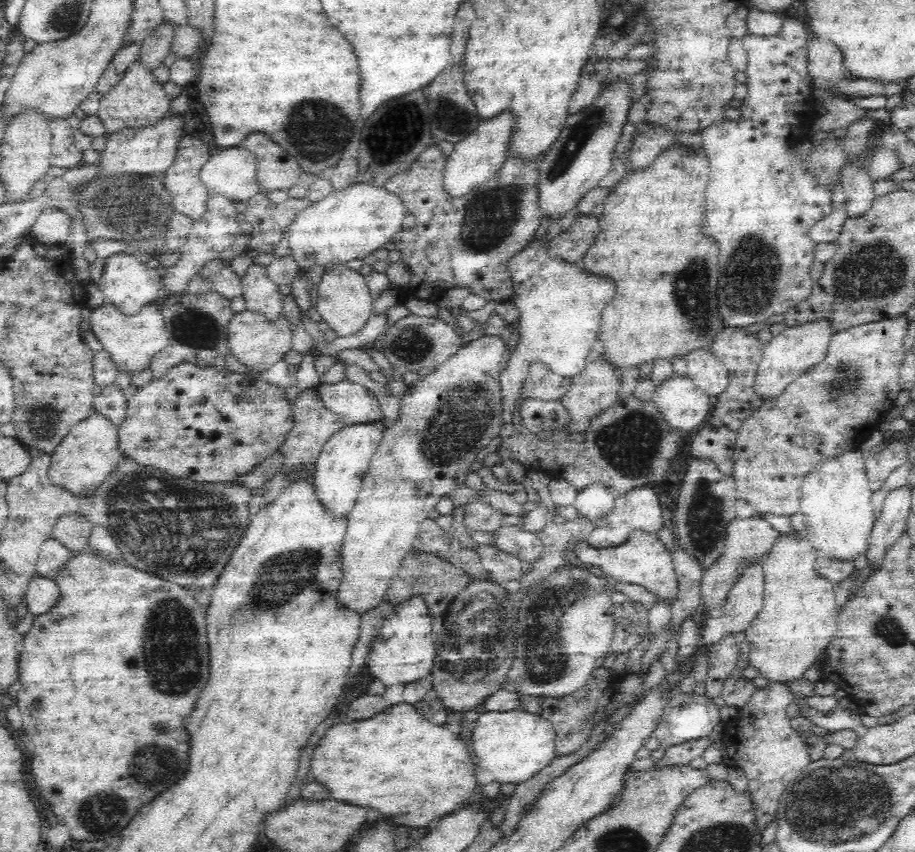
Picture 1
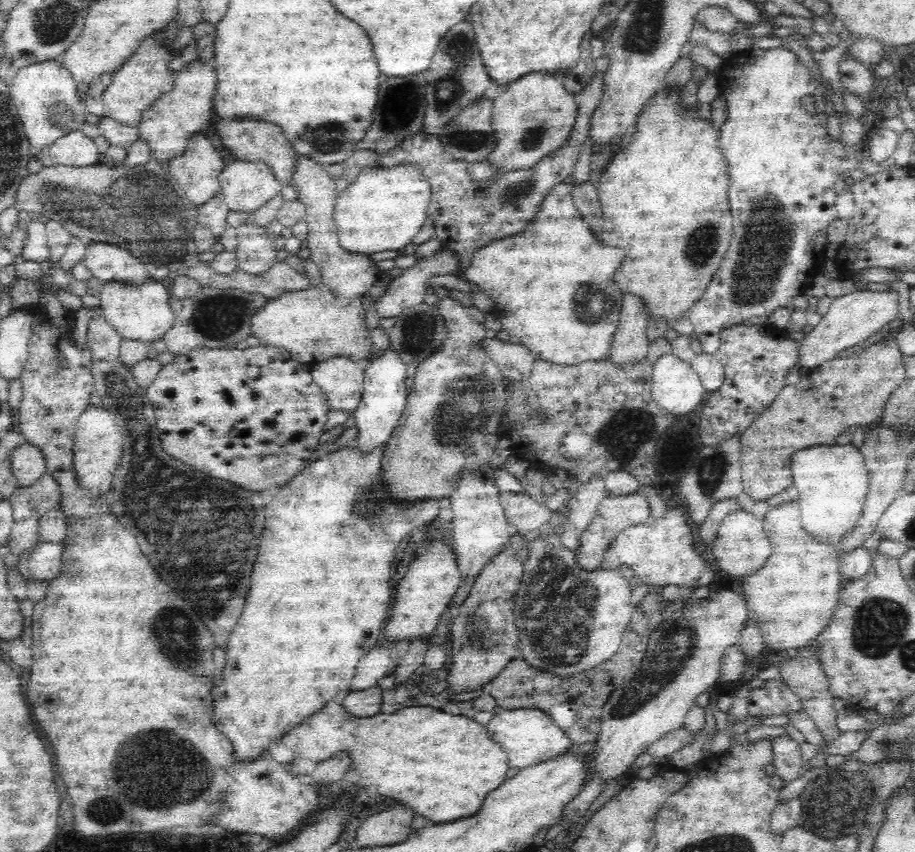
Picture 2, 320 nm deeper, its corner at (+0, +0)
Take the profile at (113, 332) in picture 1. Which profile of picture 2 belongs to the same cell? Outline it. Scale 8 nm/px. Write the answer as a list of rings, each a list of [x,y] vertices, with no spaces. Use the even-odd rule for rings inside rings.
[[[152,277],[148,278],[148,282],[144,282],[140,288],[133,288],[121,282],[108,282],[103,285],[98,296],[100,299],[98,307],[104,320],[112,326],[123,341],[152,343],[164,338],[172,328],[175,318],[168,302],[169,296],[168,289]]]

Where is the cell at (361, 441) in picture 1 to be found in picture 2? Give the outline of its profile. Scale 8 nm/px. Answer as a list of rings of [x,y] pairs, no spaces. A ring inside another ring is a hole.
[[[389,348],[384,352],[384,356],[367,363],[364,369],[362,398],[356,410],[351,414],[355,420],[356,438],[354,438],[353,450],[356,450],[356,453],[370,455],[385,447],[392,432],[397,428],[407,399],[406,367],[407,365]]]

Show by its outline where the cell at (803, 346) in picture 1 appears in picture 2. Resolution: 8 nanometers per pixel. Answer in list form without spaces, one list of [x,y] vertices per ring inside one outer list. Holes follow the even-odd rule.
[[[893,289],[889,291],[855,291],[836,297],[825,316],[812,332],[804,333],[802,342],[797,346],[797,367],[802,373],[808,373],[827,360],[834,358],[838,352],[852,348],[859,342],[876,334],[886,324],[890,324],[899,317],[898,293]]]

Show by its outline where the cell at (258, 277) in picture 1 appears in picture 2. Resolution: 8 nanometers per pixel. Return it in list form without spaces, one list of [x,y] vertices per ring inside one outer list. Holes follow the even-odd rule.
[[[250,214],[246,222],[236,228],[235,233],[238,237],[238,245],[235,250],[238,269],[252,276],[262,276],[278,262],[276,259],[277,251],[273,247],[274,242],[269,238],[270,235],[266,227],[261,227],[254,223],[252,214]]]

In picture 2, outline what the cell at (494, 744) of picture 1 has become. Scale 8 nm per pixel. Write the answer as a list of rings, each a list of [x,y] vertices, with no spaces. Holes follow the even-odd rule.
[[[536,708],[502,710],[500,714],[494,714],[494,718],[488,722],[486,732],[492,742],[498,742],[508,752],[508,766],[520,770],[558,758],[574,748],[564,731],[552,722],[550,716]]]

